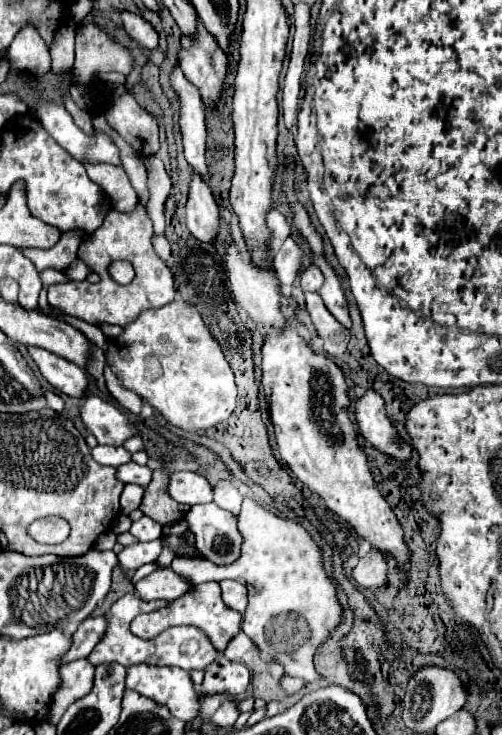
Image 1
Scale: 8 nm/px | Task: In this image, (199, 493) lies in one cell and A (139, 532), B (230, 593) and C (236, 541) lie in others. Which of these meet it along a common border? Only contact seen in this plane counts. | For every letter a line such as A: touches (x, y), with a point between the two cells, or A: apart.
A: apart
B: apart
C: touches (201, 503)

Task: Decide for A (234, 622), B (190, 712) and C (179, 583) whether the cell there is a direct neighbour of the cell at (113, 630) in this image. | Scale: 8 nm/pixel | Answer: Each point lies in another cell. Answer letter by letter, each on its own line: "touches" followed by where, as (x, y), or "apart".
A: touches (169, 628)
B: touches (159, 665)
C: touches (150, 600)

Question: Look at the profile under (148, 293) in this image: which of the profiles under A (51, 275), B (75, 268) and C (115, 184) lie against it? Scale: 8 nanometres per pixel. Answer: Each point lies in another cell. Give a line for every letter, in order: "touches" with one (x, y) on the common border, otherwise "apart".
A: touches (59, 282)
B: touches (85, 263)
C: touches (125, 212)

